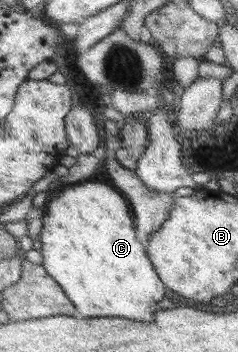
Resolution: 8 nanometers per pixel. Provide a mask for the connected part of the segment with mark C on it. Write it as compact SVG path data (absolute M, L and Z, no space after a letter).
M84 182L67 186L51 196L44 205L42 244L43 268L57 280L86 318L122 317L139 321L153 319L158 302L166 298L167 286L162 283L149 252L137 231L132 206L118 189L102 182Z

